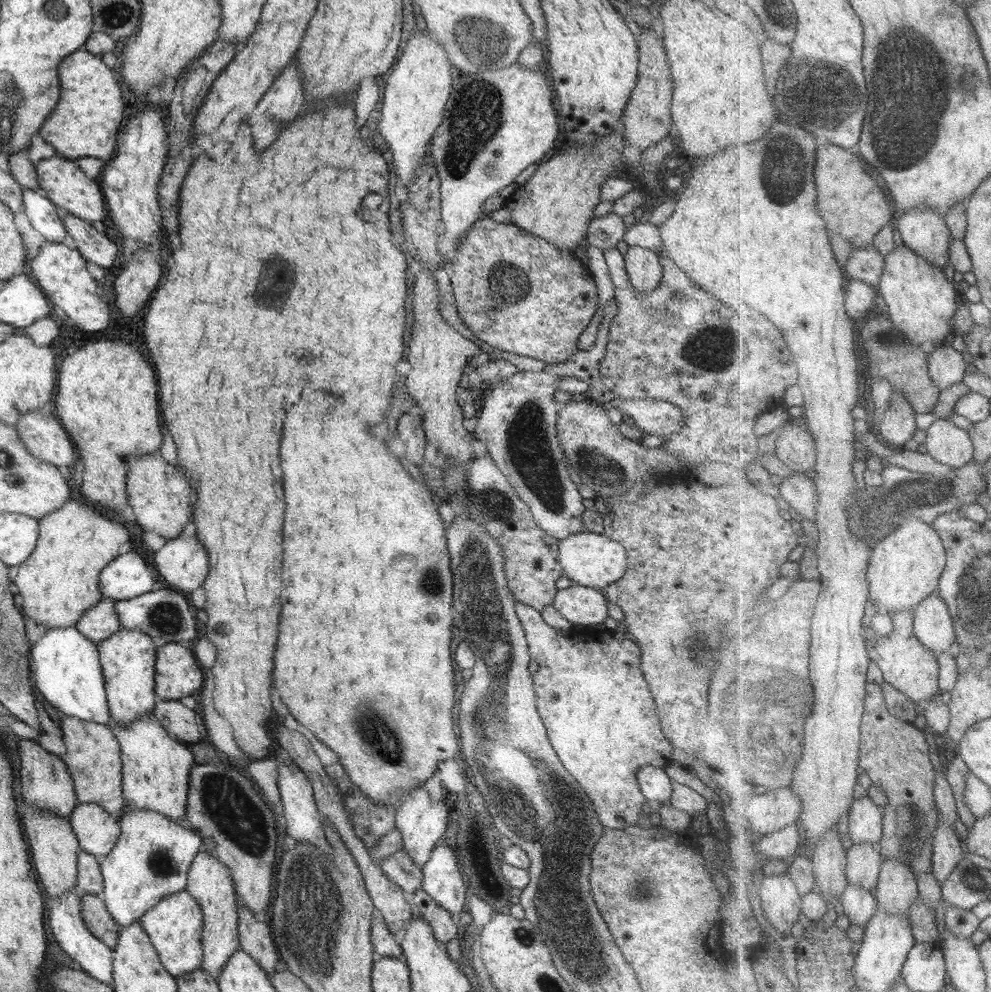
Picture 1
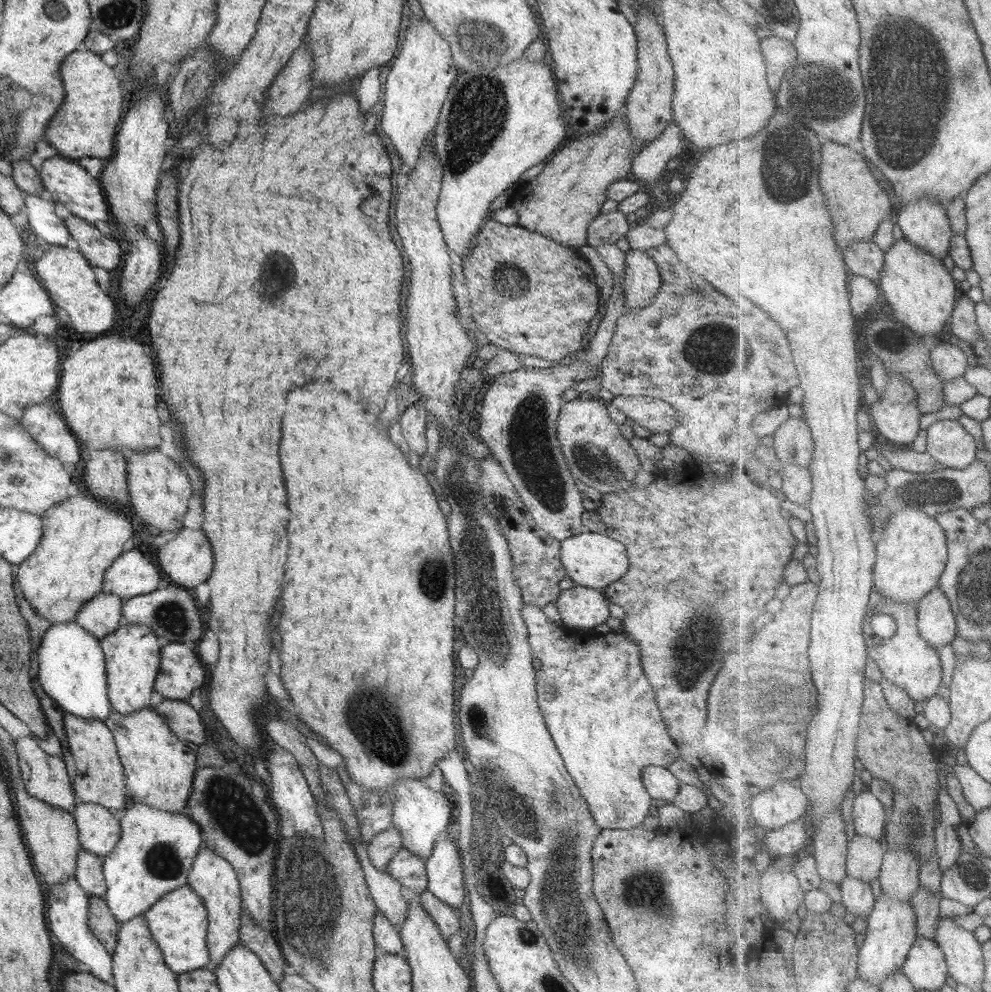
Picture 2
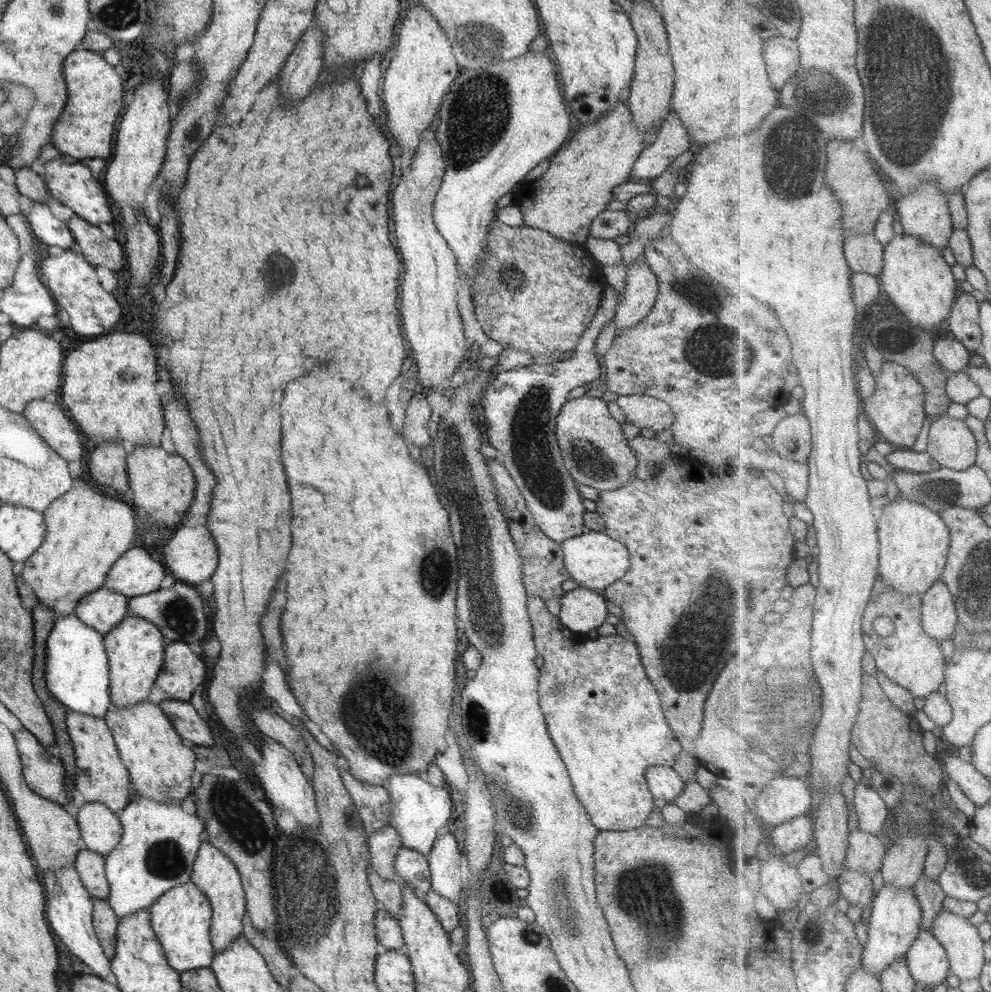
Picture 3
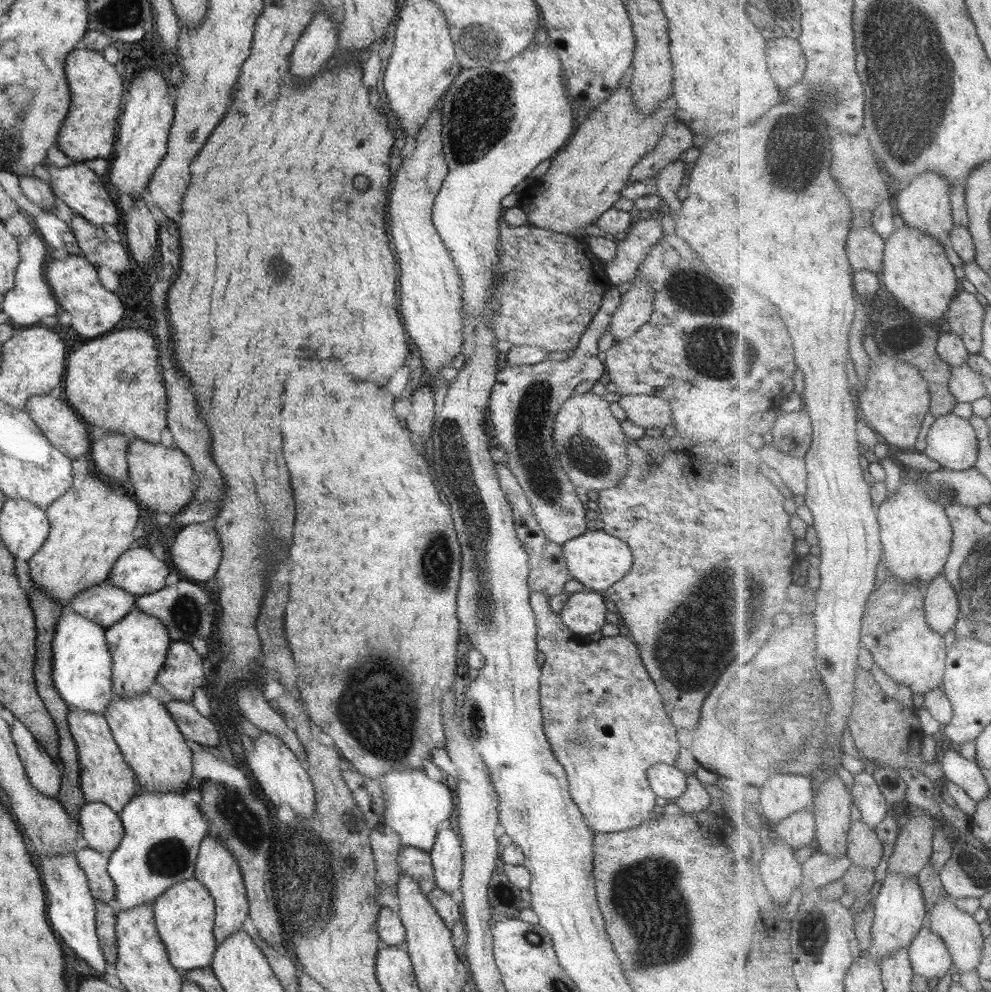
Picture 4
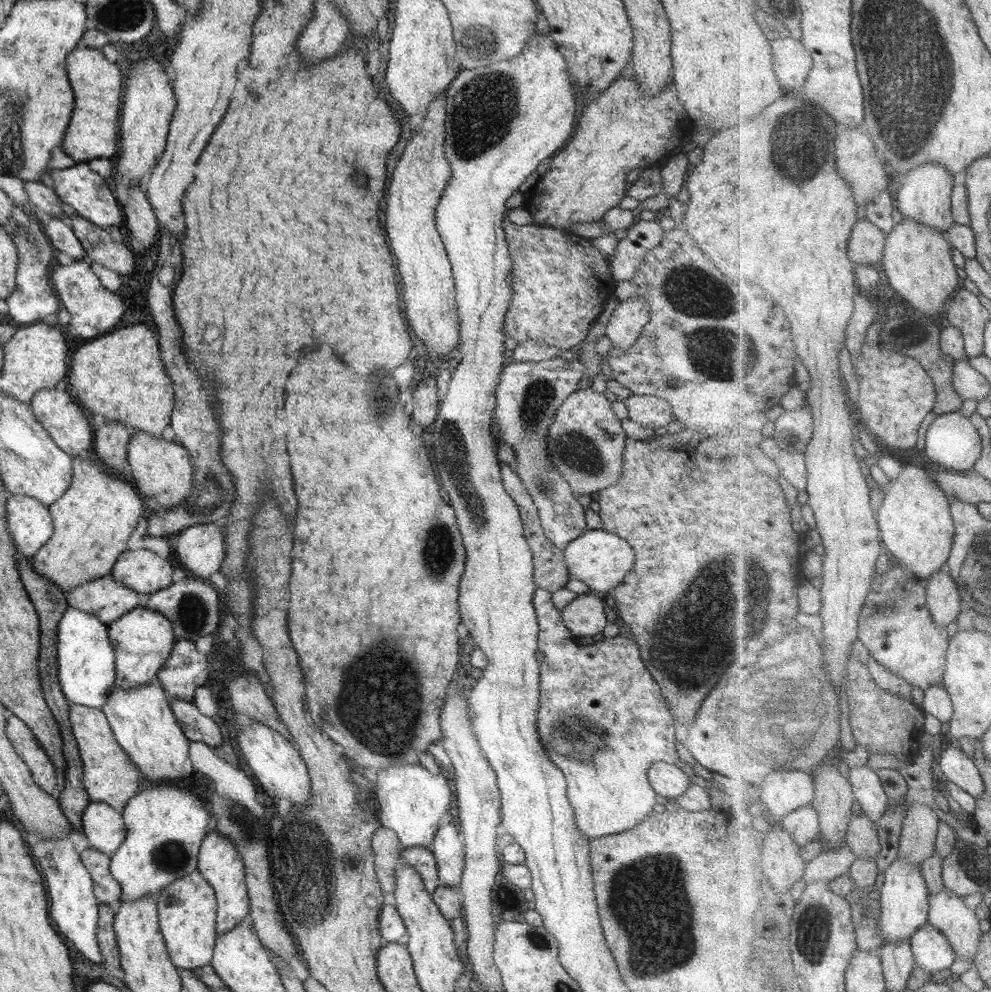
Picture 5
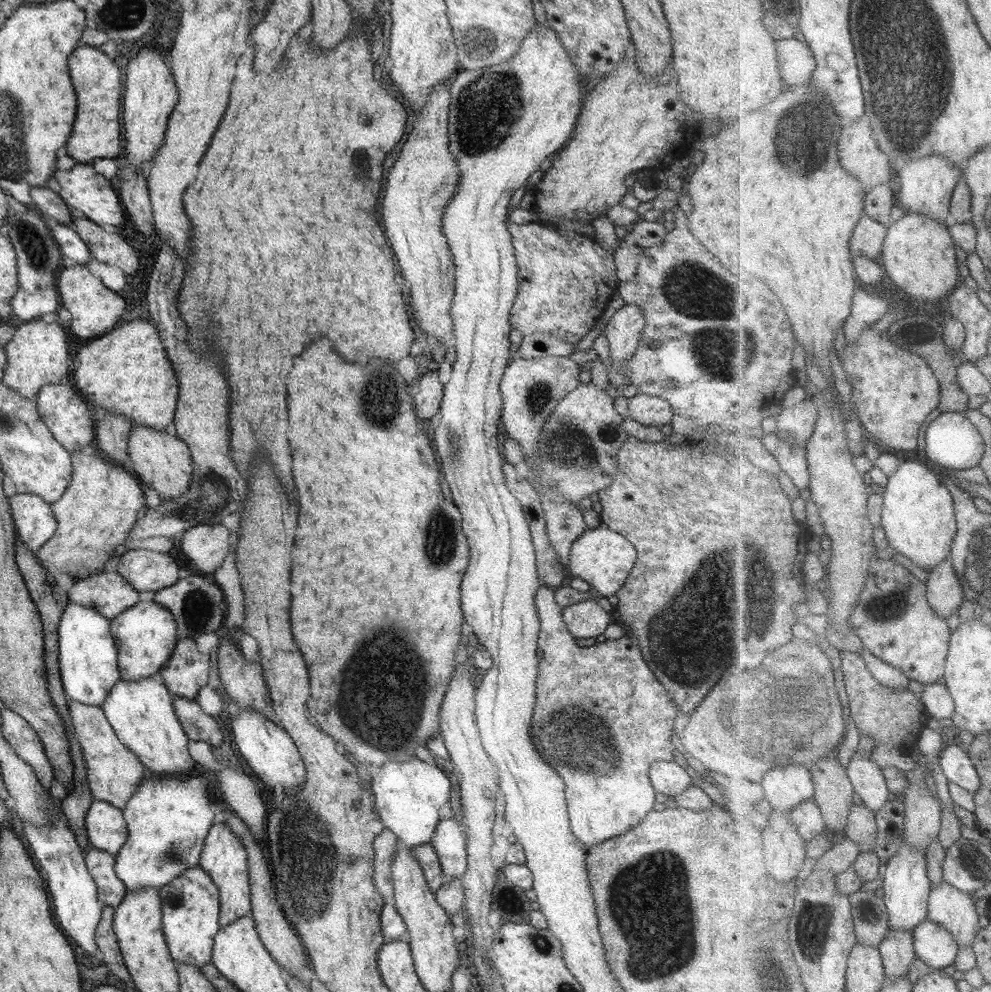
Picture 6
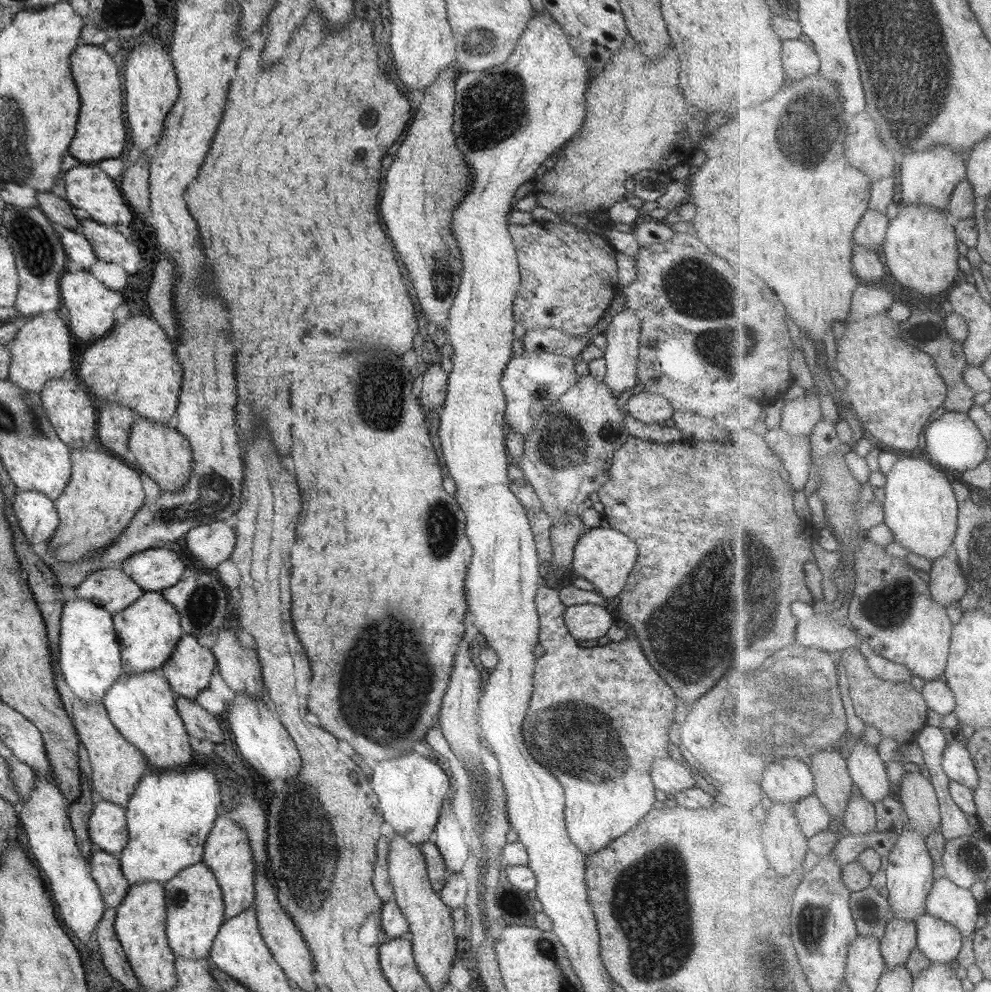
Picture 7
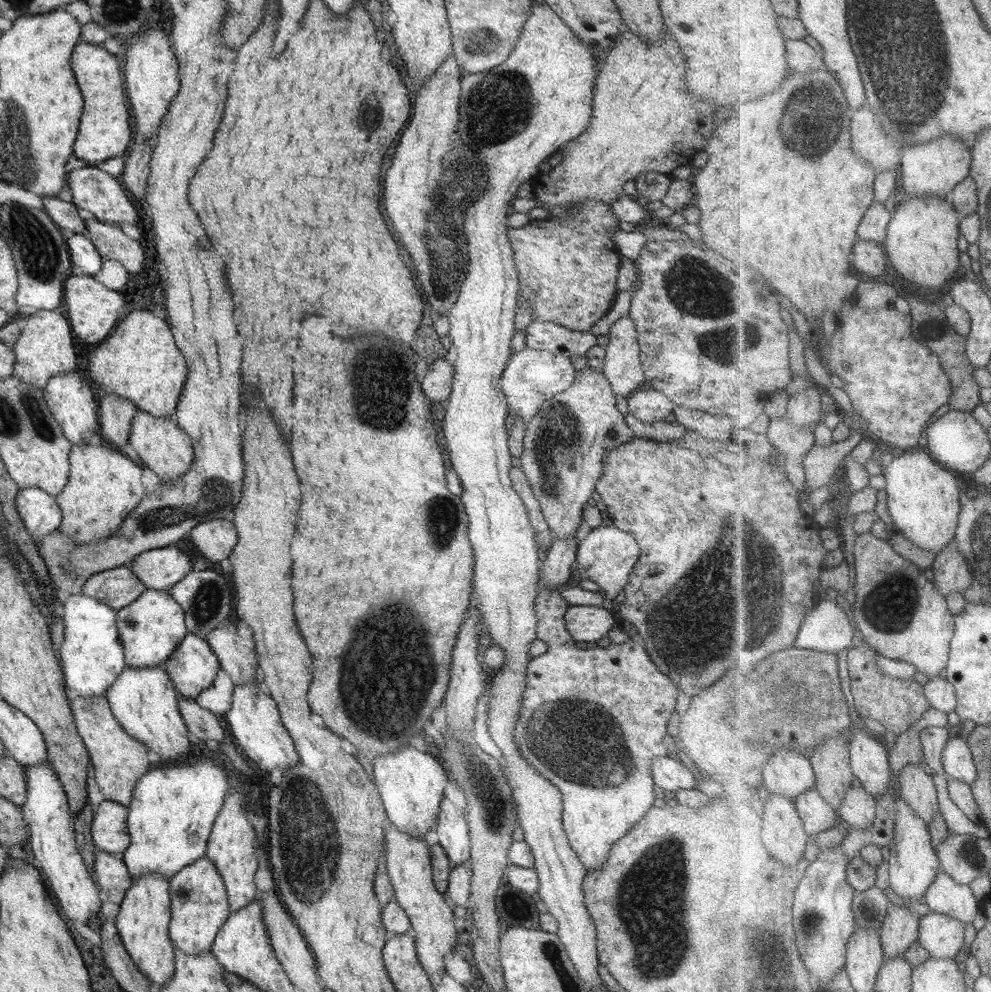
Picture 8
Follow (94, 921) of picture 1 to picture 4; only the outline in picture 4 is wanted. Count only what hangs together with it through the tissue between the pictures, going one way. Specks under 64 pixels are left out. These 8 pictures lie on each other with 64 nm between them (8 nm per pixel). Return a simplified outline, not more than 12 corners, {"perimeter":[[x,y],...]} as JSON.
{"perimeter":[[97,900],[96,932],[110,964],[117,960],[116,910]]}

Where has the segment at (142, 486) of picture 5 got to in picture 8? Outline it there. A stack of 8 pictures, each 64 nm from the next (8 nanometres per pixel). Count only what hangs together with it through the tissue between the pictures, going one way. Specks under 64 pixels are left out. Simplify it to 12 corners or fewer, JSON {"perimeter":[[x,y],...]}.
{"perimeter":[[137,410],[132,456],[161,481],[178,481],[195,454],[170,417]]}

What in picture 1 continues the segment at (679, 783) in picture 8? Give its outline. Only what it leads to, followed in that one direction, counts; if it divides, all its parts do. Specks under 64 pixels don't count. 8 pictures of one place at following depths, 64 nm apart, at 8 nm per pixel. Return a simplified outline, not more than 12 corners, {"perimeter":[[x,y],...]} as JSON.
{"perimeter":[[641,766],[636,782],[648,803],[672,796],[664,768]]}

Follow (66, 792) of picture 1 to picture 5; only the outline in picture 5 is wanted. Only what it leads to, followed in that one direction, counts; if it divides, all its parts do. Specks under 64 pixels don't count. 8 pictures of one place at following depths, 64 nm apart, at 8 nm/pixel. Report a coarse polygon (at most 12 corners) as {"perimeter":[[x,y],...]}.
{"perimeter":[[15,715],[6,734],[49,795],[56,790],[56,767],[28,725]]}

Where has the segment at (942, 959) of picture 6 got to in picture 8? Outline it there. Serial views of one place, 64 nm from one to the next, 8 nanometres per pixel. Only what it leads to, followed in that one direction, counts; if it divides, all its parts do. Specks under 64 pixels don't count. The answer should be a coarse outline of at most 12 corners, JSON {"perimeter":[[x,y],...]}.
{"perimeter":[[940,912],[921,917],[920,943],[956,958],[967,925]]}

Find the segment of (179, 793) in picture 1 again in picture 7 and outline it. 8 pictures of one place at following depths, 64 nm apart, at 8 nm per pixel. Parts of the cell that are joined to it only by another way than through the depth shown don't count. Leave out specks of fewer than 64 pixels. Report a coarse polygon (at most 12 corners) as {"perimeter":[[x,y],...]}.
{"perimeter":[[161,668],[102,698],[153,770],[196,763]]}

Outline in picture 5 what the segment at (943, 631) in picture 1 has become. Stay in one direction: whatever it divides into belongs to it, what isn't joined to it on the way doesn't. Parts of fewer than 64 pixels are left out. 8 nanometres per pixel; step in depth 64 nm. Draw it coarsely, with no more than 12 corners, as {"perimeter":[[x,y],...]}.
{"perimeter":[[949,568],[930,578],[929,606],[940,626],[958,622],[962,591]]}

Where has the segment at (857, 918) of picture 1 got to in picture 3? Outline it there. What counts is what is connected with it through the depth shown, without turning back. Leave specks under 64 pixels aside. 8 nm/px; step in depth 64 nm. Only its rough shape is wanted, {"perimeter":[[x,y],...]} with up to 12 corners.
{"perimeter":[[846,869],[842,896],[866,913],[876,899],[874,878]]}

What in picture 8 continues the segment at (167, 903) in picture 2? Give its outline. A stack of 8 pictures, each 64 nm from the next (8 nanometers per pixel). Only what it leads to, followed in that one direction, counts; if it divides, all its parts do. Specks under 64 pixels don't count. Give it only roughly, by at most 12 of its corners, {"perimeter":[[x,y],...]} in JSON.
{"perimeter":[[205,856],[169,878],[169,937],[184,954],[210,950],[229,915]]}

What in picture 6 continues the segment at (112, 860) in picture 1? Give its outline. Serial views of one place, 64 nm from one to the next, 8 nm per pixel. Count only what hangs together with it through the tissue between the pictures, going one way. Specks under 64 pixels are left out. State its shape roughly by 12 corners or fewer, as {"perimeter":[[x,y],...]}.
{"perimeter":[[145,777],[115,854],[127,894],[199,866],[208,778]]}

